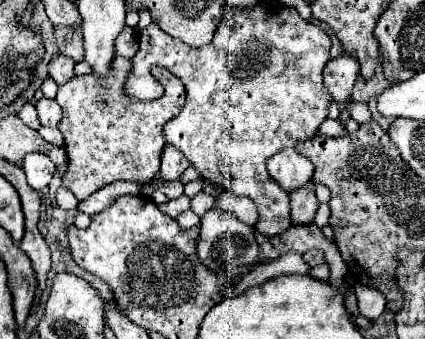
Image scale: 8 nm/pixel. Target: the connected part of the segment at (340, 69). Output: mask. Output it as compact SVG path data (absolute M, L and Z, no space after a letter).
M347 52L335 60L329 60L329 66L325 66L325 72L323 72L325 88L341 108L341 122L349 120L347 100L351 98L351 88L357 76L359 76L359 62L355 56Z

